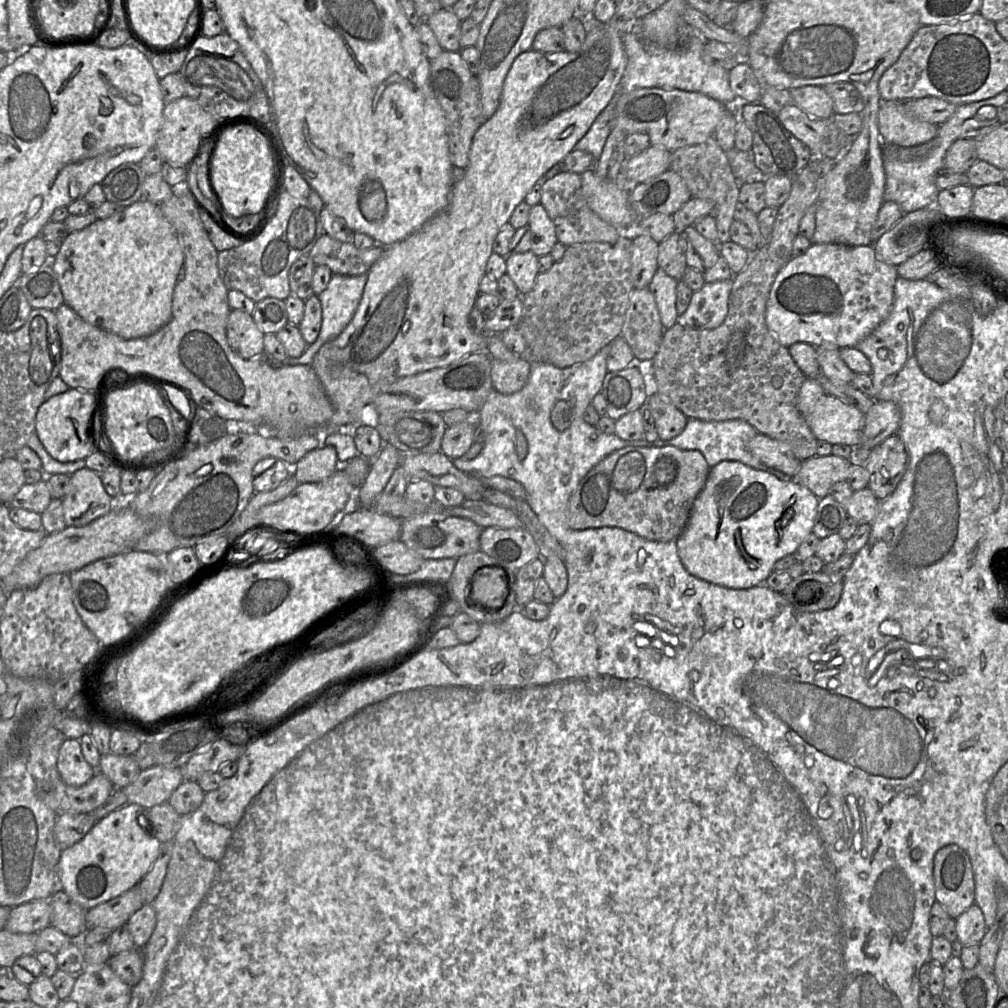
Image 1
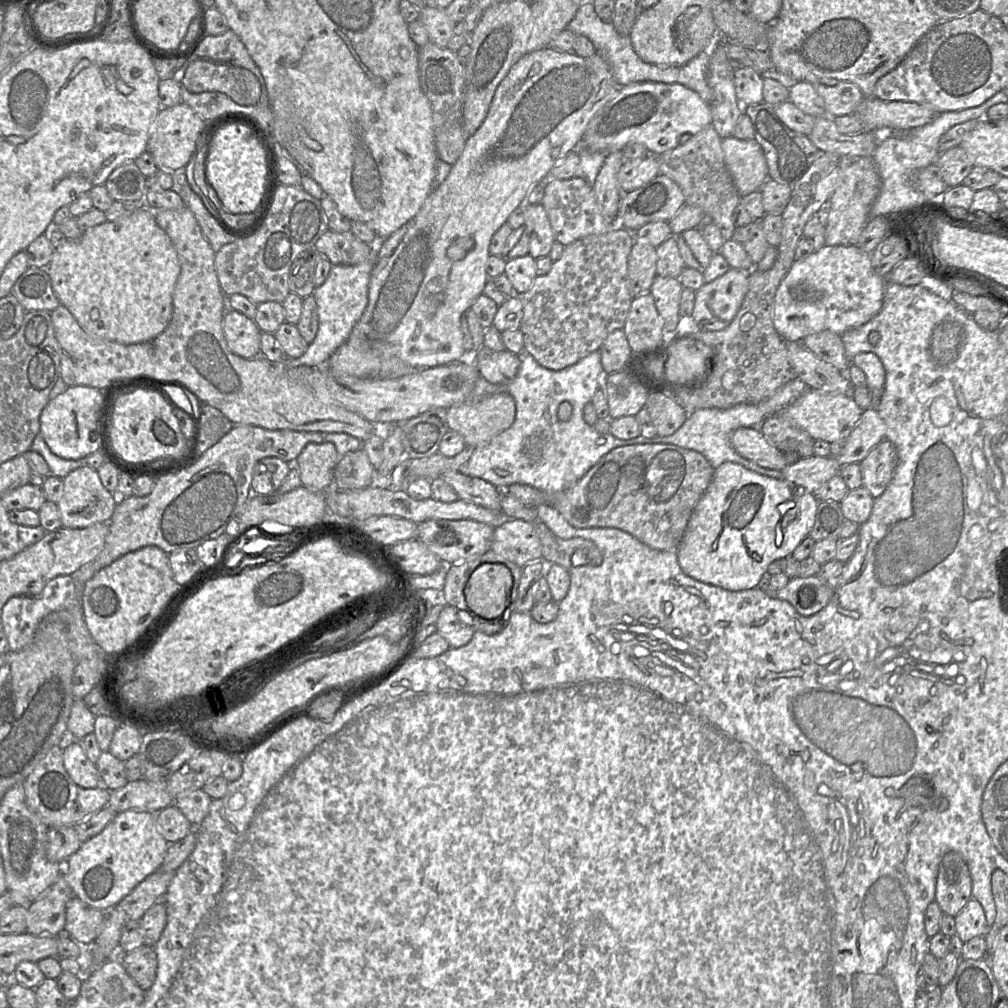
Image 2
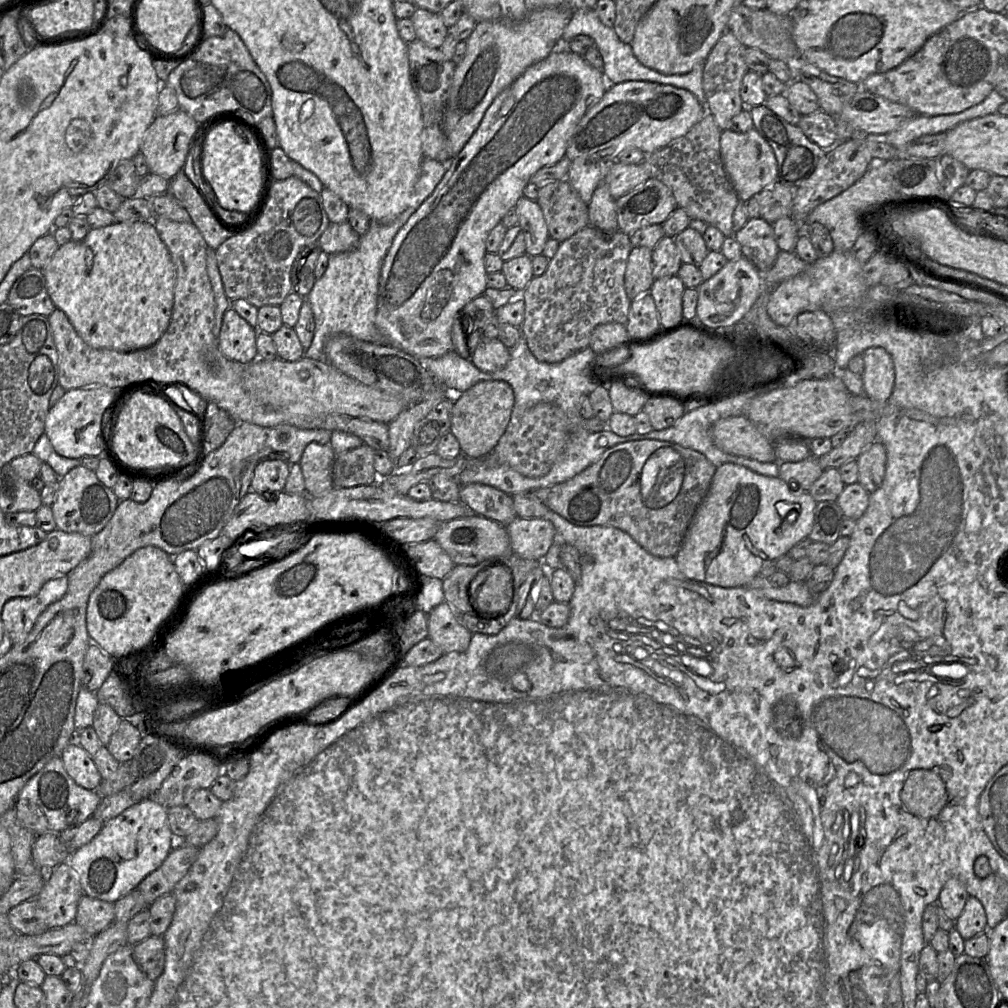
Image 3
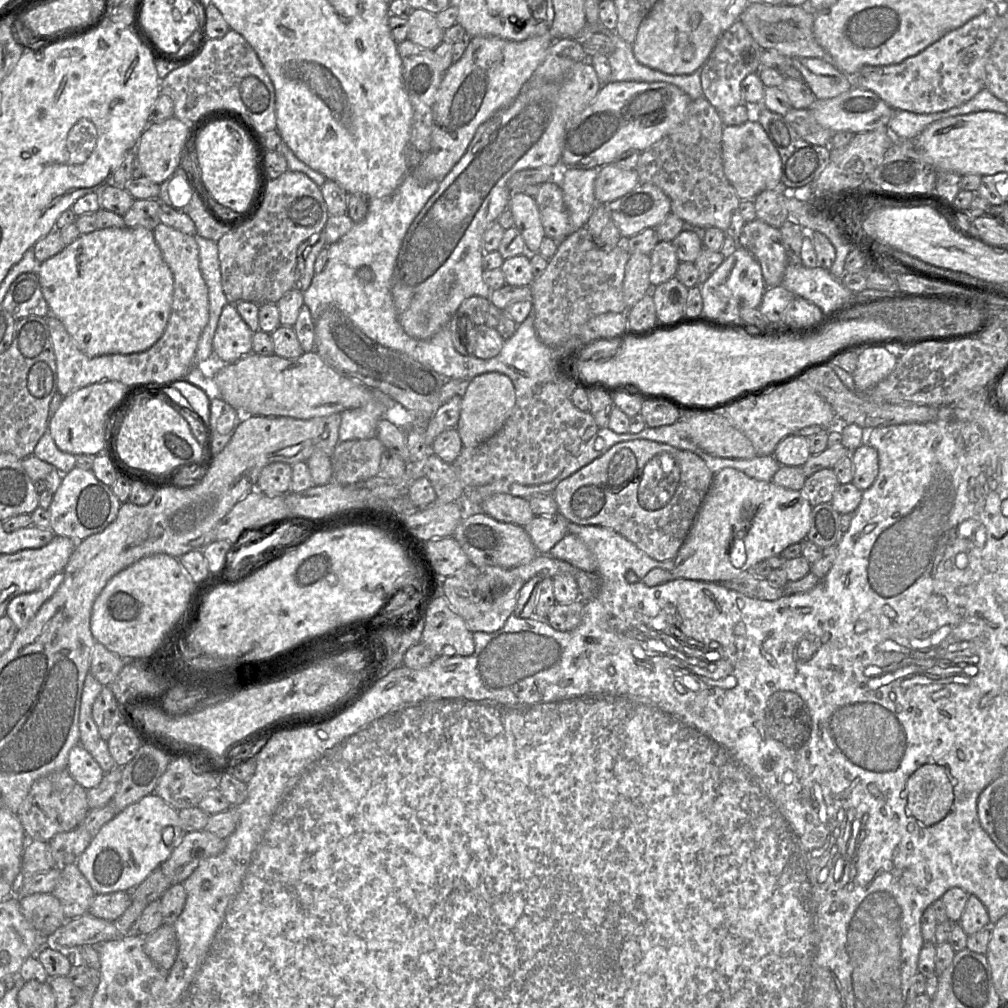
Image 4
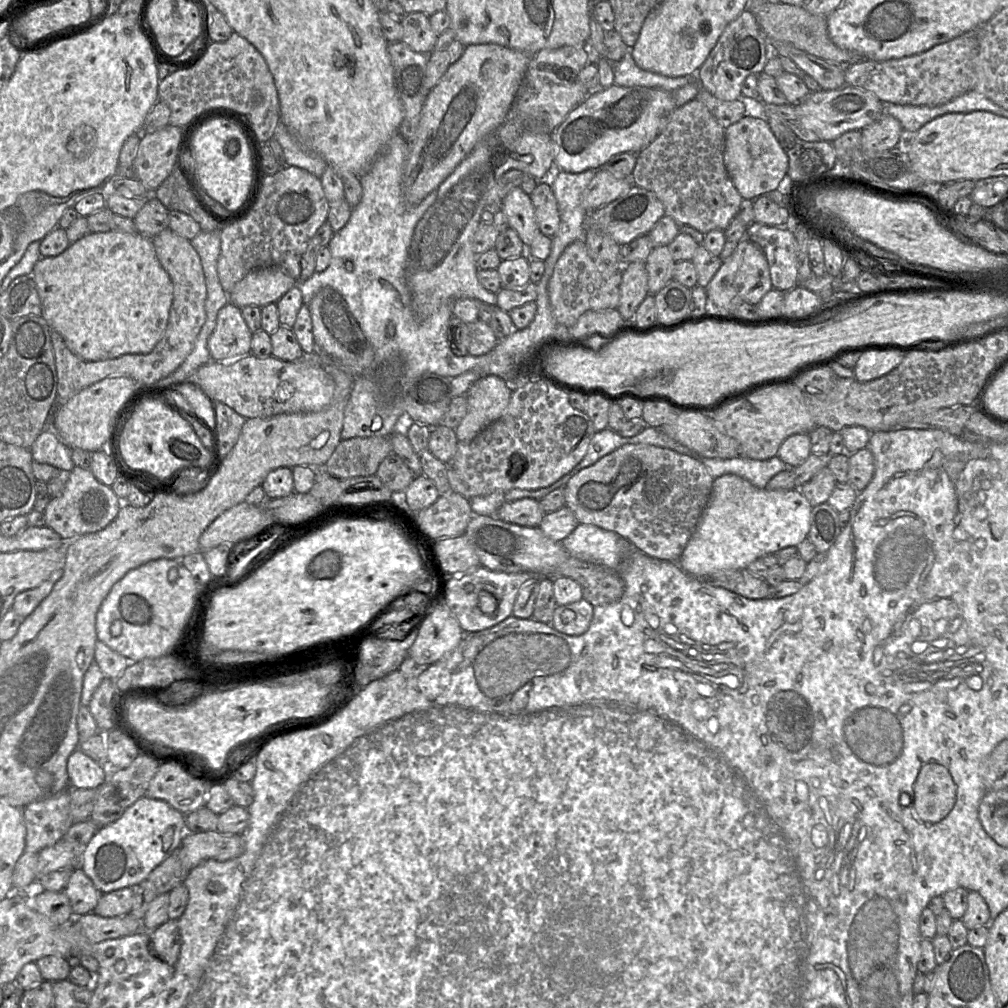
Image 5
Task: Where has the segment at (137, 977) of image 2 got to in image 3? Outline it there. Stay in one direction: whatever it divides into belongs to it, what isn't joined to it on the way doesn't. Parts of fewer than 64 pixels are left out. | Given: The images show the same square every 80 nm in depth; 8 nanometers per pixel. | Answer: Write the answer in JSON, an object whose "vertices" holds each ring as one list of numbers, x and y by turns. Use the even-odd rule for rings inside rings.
{"vertices":[[149,935,132,946,132,956,146,976,155,981,165,966,165,942,163,936]]}

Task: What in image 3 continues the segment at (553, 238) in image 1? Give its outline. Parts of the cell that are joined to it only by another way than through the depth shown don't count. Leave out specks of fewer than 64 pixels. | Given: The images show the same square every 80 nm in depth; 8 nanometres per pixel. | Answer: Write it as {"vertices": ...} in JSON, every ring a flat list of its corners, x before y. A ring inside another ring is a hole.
{"vertices":[[522,196,516,203,518,225,524,231,526,251,531,257,541,255,550,238,540,205,536,200]]}

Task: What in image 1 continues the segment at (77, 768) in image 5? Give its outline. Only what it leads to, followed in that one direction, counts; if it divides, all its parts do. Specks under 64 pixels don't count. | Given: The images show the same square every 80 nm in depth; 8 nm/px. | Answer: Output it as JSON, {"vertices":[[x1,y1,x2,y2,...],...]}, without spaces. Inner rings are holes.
{"vertices":[[67,738,59,749,57,769,62,780,69,786,79,787,89,782,95,769,83,756,78,739]]}

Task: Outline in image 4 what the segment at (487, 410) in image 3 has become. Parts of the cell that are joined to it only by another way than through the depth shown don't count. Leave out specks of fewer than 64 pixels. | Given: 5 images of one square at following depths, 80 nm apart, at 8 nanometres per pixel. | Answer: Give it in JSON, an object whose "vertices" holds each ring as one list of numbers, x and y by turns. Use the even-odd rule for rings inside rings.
{"vertices":[[488,372,471,379,464,390,455,427,463,447,477,447,495,435,510,417,516,403,515,389,504,374]]}

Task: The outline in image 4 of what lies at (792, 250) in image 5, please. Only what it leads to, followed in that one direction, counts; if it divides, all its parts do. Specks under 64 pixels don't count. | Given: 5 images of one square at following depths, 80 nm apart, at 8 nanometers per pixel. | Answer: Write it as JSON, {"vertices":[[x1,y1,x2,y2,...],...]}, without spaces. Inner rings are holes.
{"vertices":[[756,218,745,223,737,243,759,262,766,288,781,285,789,261,779,228]]}

